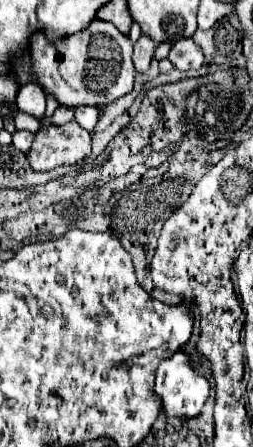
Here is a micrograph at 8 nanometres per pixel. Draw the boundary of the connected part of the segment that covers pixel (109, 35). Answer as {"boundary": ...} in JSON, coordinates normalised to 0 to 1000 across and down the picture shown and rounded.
{"boundary":[[[364,43],[340,65],[221,92],[182,87],[182,74],[142,69],[111,96],[111,128],[150,190],[245,239],[411,239],[514,208],[530,190],[522,92],[443,51],[403,43]]]}

